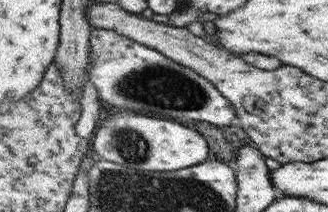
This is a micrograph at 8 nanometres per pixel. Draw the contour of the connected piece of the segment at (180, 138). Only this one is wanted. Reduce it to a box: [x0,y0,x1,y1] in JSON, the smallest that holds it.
[91,111,212,171]

